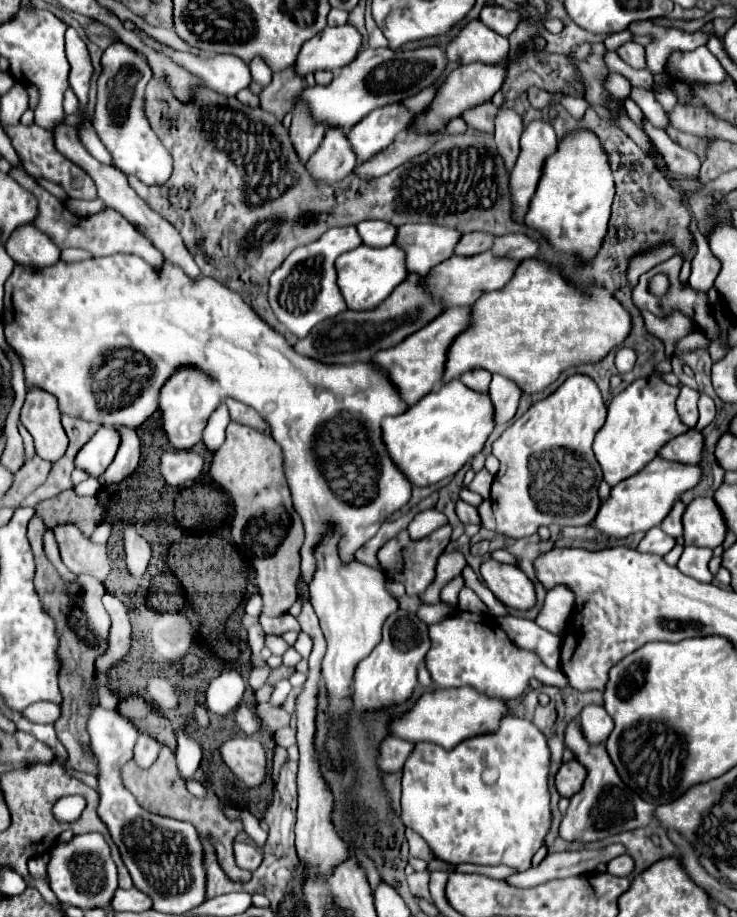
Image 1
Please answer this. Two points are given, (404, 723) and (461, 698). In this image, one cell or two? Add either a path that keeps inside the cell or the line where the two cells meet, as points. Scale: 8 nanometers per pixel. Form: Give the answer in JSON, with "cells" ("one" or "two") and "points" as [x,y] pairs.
{"cells":"one","points":[[443,704]]}

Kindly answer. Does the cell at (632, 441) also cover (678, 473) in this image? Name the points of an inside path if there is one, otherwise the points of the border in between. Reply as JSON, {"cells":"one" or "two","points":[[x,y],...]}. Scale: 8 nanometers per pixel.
{"cells":"two","points":[[612,487],[634,476],[637,472],[644,470],[645,466],[657,457]]}

